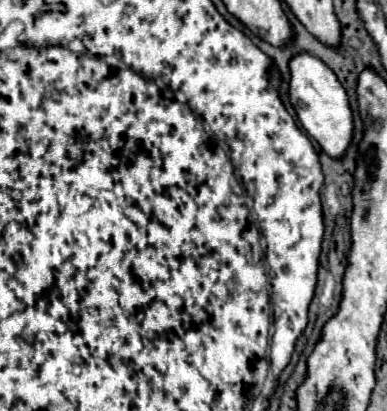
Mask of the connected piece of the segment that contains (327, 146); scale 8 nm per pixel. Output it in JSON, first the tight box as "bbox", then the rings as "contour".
{"bbox":[288,52,354,158],"contour":[[[300,52],[294,58],[290,58],[288,68],[290,68],[288,94],[290,94],[290,104],[296,110],[298,120],[328,156],[340,158],[352,140],[352,130],[354,130],[352,110],[348,104],[346,90],[338,82],[336,74],[320,58],[308,52]]]}

